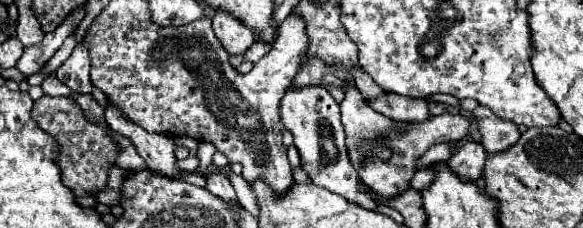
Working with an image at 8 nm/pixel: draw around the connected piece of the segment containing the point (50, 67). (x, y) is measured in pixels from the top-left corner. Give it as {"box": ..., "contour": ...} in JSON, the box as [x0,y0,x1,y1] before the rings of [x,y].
{"box":[40,29,76,75],"contour":[[[76,29],[73,30],[73,33],[71,33],[71,35],[69,35],[68,38],[66,38],[63,45],[58,49],[58,51],[54,54],[54,56],[45,64],[45,66],[40,71],[43,71],[43,73],[47,73],[47,75],[50,75],[51,73],[54,73],[58,69],[58,67],[60,65],[62,65],[63,62],[71,55],[71,53],[72,53],[72,51],[73,51],[73,49],[76,45],[76,42],[71,37],[74,34],[75,31],[76,31]]]}

